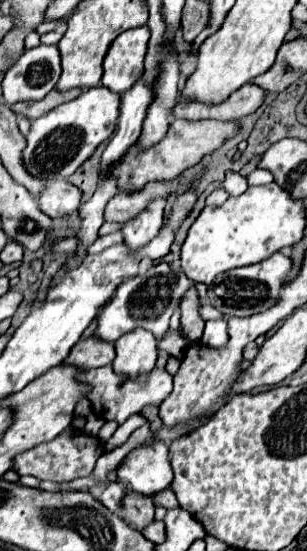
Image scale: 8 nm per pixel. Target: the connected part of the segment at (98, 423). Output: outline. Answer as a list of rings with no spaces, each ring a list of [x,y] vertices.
[[[89,414],[87,416],[87,422],[85,422],[85,428],[83,428],[83,432],[85,434],[89,434],[89,436],[97,436],[97,432],[99,432],[99,428],[103,426],[103,420],[99,418],[99,416],[95,416],[95,414]]]

